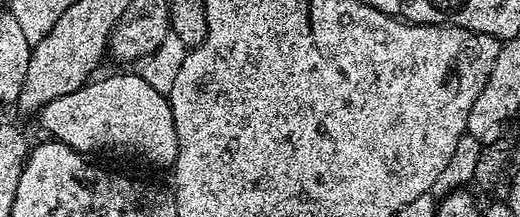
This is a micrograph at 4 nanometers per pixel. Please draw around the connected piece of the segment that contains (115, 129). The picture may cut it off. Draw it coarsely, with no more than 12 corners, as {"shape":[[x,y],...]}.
{"shape":[[105,76],[39,113],[82,154],[130,148],[168,169],[179,142],[166,93]]}

